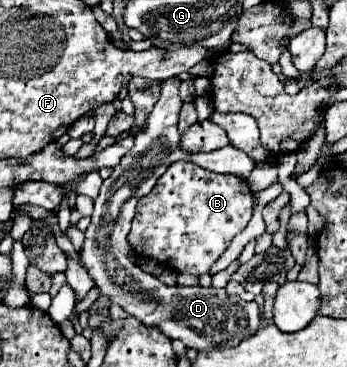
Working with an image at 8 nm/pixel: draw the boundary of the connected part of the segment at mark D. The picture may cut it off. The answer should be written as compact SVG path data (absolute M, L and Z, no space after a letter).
M176 77L162 83L160 101L154 105L144 129L136 133L134 147L122 157L122 163L118 163L112 175L102 183L100 195L94 199L94 211L104 215L92 215L92 223L88 227L82 247L78 249L78 255L82 267L86 267L100 293L112 303L120 305L128 315L136 317L144 325L154 325L162 329L168 339L180 339L186 347L192 347L196 351L210 351L216 347L234 347L260 329L260 309L256 301L248 303L230 295L224 297L218 295L214 287L166 285L154 275L144 273L136 263L128 259L130 243L126 237L130 231L130 221L136 213L136 203L140 197L152 191L152 187L164 175L170 163L180 159L192 159L208 171L234 173L240 179L246 179L254 167L254 161L244 157L244 153L234 149L232 145L196 155L188 155L186 151L178 149L176 125L182 107L178 85L180 81Z

